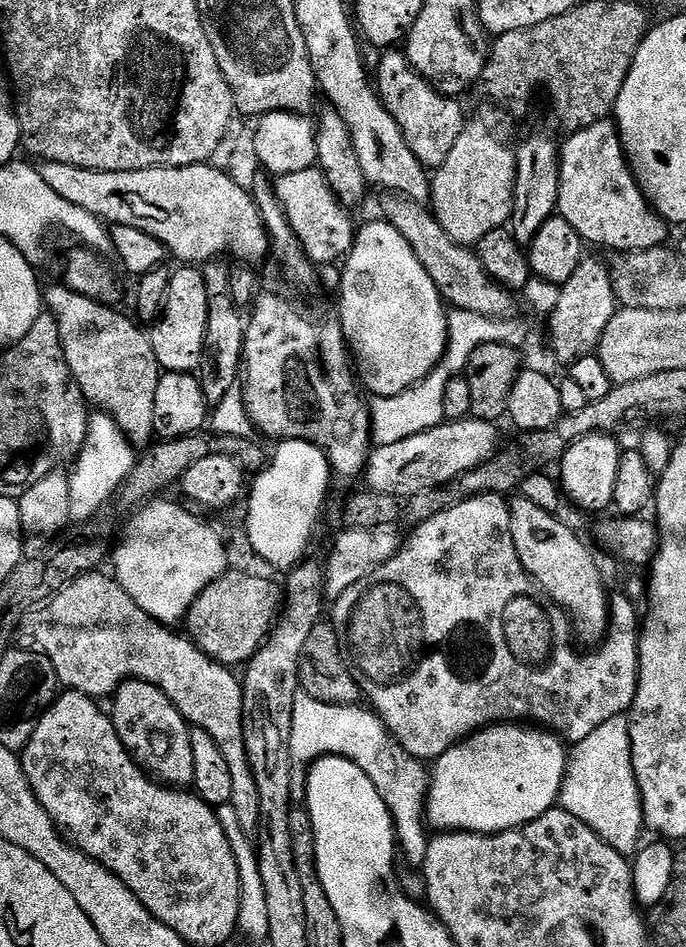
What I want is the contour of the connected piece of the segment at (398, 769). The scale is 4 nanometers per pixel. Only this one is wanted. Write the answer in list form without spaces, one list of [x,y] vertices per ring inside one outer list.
[[[307,694],[297,695],[290,734],[290,754],[293,763],[292,790],[296,794],[305,791],[306,769],[320,757],[344,756],[347,760],[354,761],[368,775],[370,782],[374,782],[374,790],[378,790],[382,802],[386,802],[396,830],[397,845],[408,847],[414,855],[407,858],[407,864],[416,870],[424,866],[424,855],[430,839],[430,832],[426,827],[430,772],[425,761],[411,756],[392,737],[392,731],[375,712],[364,706],[327,704]]]

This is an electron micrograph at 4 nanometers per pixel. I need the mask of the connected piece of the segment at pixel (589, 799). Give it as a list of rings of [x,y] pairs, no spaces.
[[[627,715],[602,722],[594,734],[574,745],[568,757],[568,769],[564,772],[558,804],[586,822],[606,843],[614,846],[614,850],[632,854],[641,847],[640,835],[645,835],[646,825],[632,765],[630,720]]]

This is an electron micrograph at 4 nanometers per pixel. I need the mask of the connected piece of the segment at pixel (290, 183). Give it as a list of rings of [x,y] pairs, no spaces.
[[[319,167],[298,170],[298,174],[277,176],[274,187],[276,200],[283,206],[286,218],[309,261],[316,266],[343,261],[352,248],[352,241],[356,239],[358,224],[352,221],[353,213],[340,203]]]

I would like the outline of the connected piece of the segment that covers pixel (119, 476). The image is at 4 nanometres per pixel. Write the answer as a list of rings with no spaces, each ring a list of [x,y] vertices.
[[[97,411],[89,419],[86,442],[82,446],[80,455],[74,461],[76,473],[73,471],[68,477],[70,482],[70,502],[73,506],[78,506],[78,516],[80,516],[81,521],[90,520],[101,511],[102,505],[100,503],[108,496],[108,492],[104,487],[112,488],[111,490],[119,489],[125,475],[131,472],[133,466],[136,465],[137,459],[137,449],[125,438],[120,427],[105,412]]]

